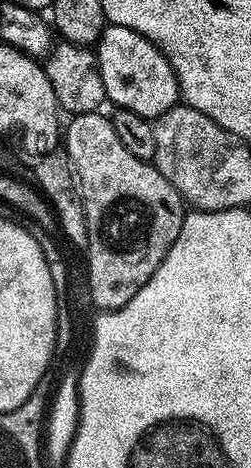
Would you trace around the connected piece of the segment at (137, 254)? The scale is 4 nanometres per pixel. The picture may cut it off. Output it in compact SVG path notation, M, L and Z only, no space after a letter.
M103 112L93 114L77 114L65 126L66 157L81 187L83 211L89 232L89 244L85 247L87 254L87 286L91 289L91 298L100 307L100 311L119 310L157 272L157 268L165 260L173 240L181 232L181 224L185 213L182 196L161 176L161 172L151 162L141 160L121 144L117 132L113 132L110 117Z

